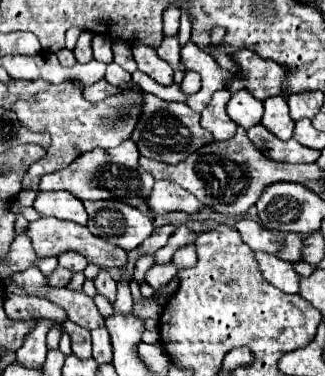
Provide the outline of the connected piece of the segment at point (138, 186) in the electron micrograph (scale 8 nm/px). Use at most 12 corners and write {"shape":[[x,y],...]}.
{"shape":[[131,139],[41,177],[41,191],[147,211],[153,175]]}

